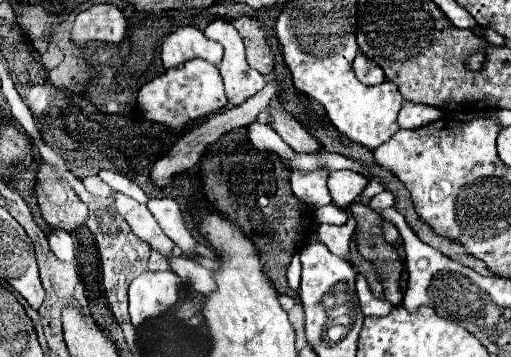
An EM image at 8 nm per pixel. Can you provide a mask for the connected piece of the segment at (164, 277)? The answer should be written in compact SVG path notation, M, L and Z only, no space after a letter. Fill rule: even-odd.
M171 270L143 272L129 286L129 314L135 326L163 316L177 304L179 276Z

